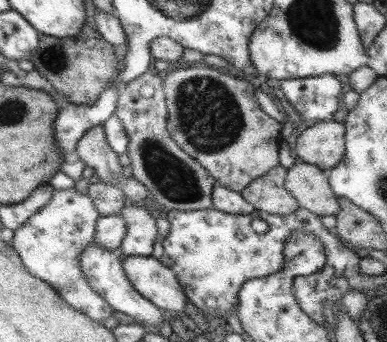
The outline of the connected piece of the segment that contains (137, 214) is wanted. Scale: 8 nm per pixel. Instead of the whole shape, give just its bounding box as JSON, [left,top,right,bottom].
[120,204,157,257]

